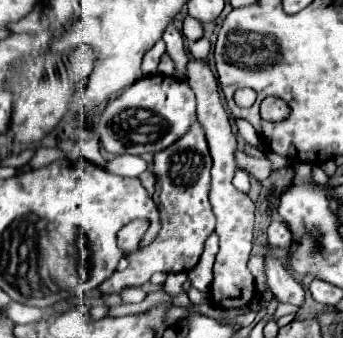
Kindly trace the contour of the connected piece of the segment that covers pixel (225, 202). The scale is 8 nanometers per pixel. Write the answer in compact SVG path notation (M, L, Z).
M190 60L188 64L188 84L196 94L198 100L198 120L206 130L210 154L214 160L212 166L212 190L210 190L210 204L214 210L214 216L218 220L216 232L220 236L220 252L216 254L216 264L214 264L214 280L210 284L210 298L216 308L226 310L232 306L246 308L254 296L256 296L256 286L250 270L246 268L246 262L250 258L252 250L252 222L254 222L254 202L248 198L248 194L242 194L240 190L234 188L232 176L236 168L236 134L232 130L228 112L222 104L218 82L208 68L206 62Z

